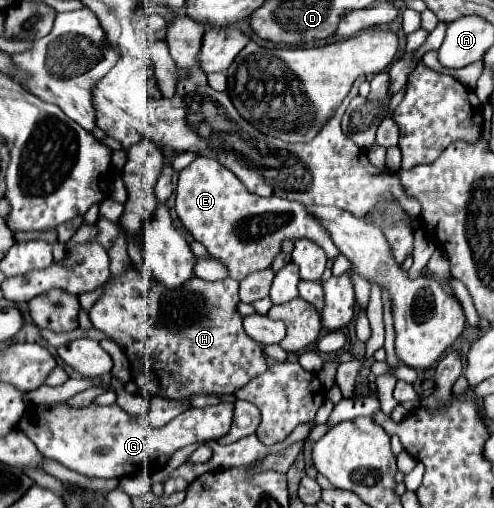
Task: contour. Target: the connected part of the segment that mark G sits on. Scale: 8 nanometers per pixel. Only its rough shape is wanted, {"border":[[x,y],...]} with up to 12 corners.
{"border":[[232,403],[148,427],[120,405],[30,405],[16,429],[86,477],[154,475],[230,431]]}

